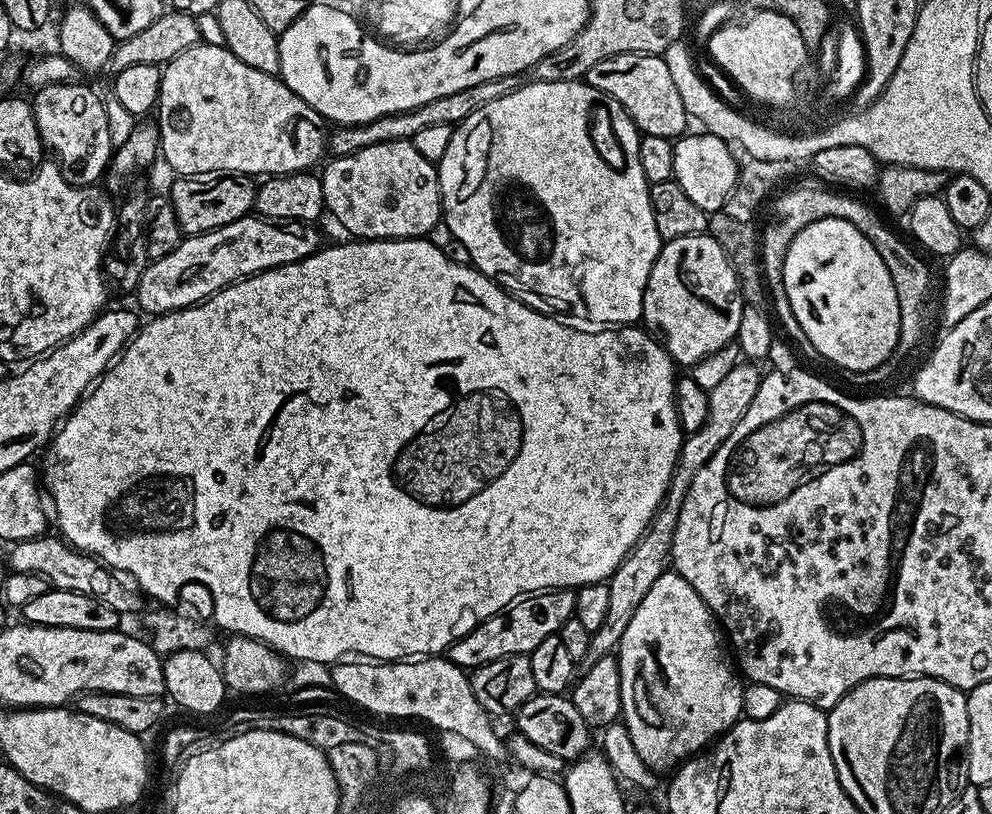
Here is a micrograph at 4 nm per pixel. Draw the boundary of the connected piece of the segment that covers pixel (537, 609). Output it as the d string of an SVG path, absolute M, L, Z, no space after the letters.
M550 588L547 592L533 592L486 618L470 634L458 638L446 650L447 659L465 670L481 668L507 656L522 656L534 650L538 642L557 635L576 611L576 594L571 588Z

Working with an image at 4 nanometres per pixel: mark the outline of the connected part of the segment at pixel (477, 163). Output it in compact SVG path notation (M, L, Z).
M583 79L562 82L532 80L527 83L521 83L506 95L494 98L494 102L486 102L486 106L474 110L470 118L453 127L450 146L446 146L446 154L442 154L438 161L443 227L448 227L447 235L451 239L462 242L462 246L470 250L472 264L483 276L495 280L509 293L523 294L525 304L538 310L556 310L552 308L561 306L562 297L567 292L570 298L564 308L565 317L577 316L580 320L589 320L592 326L635 325L643 317L646 282L662 247L658 226L654 226L654 210L650 206L650 185L646 174L642 174L642 162L638 162L642 133L617 100L602 94Z

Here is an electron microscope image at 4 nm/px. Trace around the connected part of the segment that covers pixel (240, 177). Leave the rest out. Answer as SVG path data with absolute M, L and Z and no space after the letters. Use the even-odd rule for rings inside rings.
M212 172L208 176L182 176L173 179L169 203L175 210L185 236L218 230L249 215L256 204L257 181L241 172Z

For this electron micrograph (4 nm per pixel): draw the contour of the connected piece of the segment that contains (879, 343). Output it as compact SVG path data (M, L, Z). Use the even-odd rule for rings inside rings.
M834 217L810 223L790 242L782 278L790 309L821 361L829 360L851 374L874 370L880 363L893 359L892 351L895 353L900 343L898 294L894 290L890 270L886 270L886 262L882 262L882 254L874 250L870 238L866 238L858 226Z

